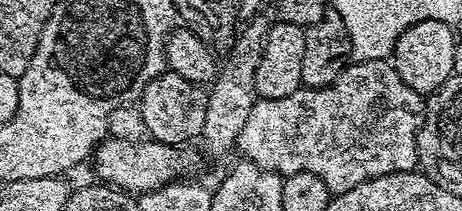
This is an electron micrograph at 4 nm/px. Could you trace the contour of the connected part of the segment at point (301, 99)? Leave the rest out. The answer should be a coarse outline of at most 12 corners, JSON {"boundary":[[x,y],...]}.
{"boundary":[[389,60],[259,99],[245,160],[331,194],[419,168],[423,94]]}

